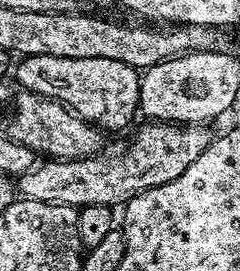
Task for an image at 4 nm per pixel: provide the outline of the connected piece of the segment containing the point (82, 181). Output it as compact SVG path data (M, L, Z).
M142 122L138 133L123 150L122 156L99 154L83 160L43 159L34 167L24 170L16 177L16 192L21 199L53 204L71 204L83 208L86 204L125 205L136 194L172 178L180 178L200 154L209 146L212 132L200 124L168 124L165 122Z

